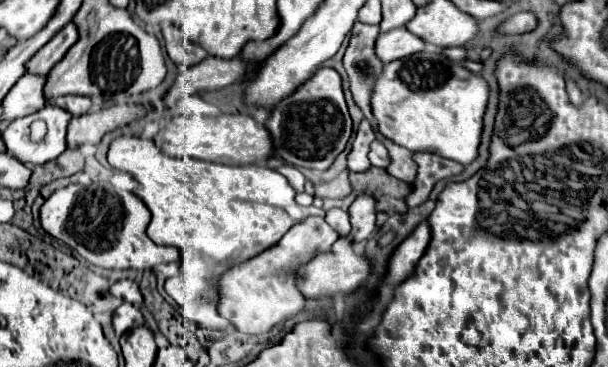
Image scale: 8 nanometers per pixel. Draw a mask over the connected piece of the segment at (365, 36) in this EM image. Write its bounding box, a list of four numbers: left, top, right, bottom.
[343,22,383,138]

